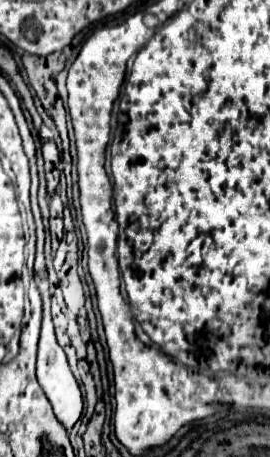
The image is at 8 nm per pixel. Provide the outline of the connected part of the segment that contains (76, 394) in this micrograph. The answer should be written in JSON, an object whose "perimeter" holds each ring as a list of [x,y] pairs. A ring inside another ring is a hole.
{"perimeter":[[[39,205],[33,207],[33,215],[35,215],[35,223],[37,223],[37,257],[35,257],[35,281],[37,287],[41,291],[43,297],[43,327],[41,327],[41,339],[39,339],[39,351],[37,351],[37,381],[43,387],[47,399],[53,405],[53,413],[55,417],[59,417],[59,423],[63,423],[65,431],[71,431],[71,427],[79,421],[81,411],[83,411],[83,399],[81,399],[81,391],[79,385],[69,369],[65,351],[59,347],[57,339],[55,339],[55,329],[53,329],[53,321],[51,321],[51,293],[49,293],[49,279],[47,279],[47,267],[45,267],[45,257],[43,257],[43,223],[41,223],[41,211]]]}

